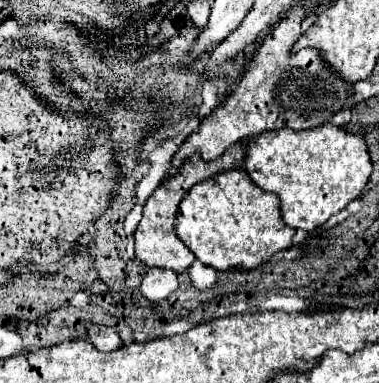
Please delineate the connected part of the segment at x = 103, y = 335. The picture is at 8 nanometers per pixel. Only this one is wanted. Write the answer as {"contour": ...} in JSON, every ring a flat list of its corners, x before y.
{"contour":[[92,327,88,331,88,339,98,351,114,351,122,345,118,333,112,327]]}

